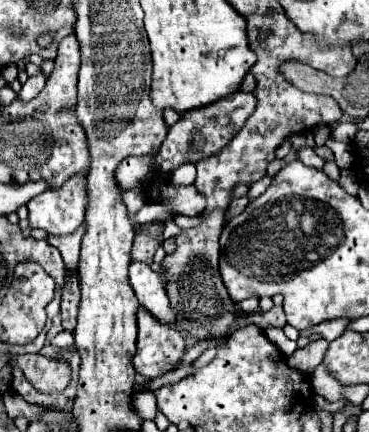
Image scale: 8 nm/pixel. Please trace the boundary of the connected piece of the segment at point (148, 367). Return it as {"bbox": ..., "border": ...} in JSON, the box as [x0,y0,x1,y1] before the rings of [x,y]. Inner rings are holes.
{"bbox":[133,309,187,379],"border":[[[139,309],[139,337],[137,353],[133,357],[135,371],[147,379],[161,377],[167,371],[173,371],[187,349],[185,339],[179,331],[159,323]]]}

